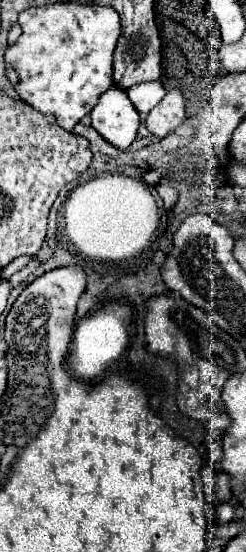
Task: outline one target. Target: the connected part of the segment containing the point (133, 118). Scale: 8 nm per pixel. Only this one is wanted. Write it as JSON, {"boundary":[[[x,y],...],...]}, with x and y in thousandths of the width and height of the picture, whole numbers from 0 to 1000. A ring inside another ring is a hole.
{"boundary":[[[451,158],[402,179],[370,201],[378,234],[459,266],[508,274],[557,248],[565,205],[533,190],[516,168],[484,158]]]}

